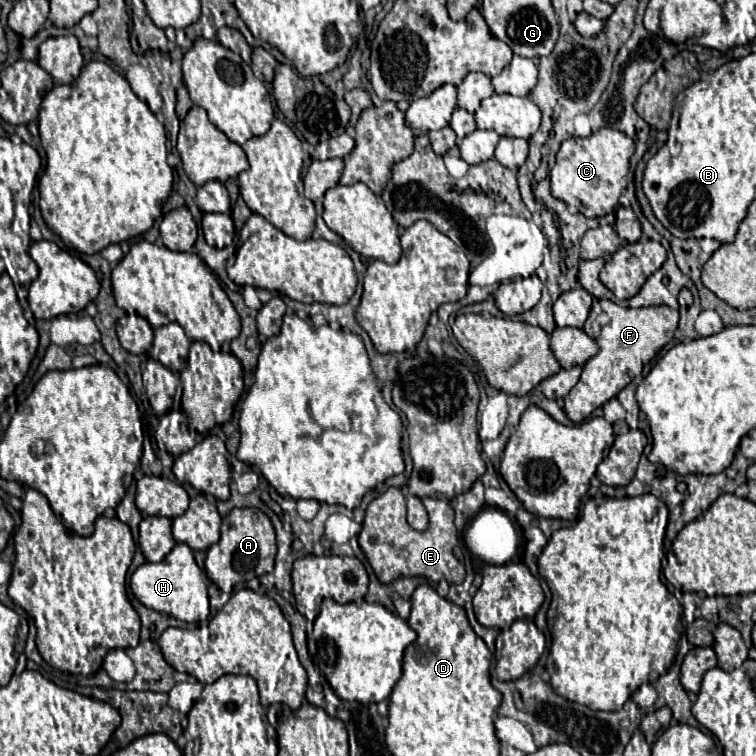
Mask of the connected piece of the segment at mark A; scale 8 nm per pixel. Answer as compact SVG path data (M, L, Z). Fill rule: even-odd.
M244 507L244 509L232 509L224 521L222 521L222 537L218 543L214 543L206 552L206 573L210 575L210 581L216 583L222 591L232 593L232 589L238 583L250 581L254 577L260 577L264 573L270 573L274 569L274 557L276 557L276 535L272 521L268 519L266 513L254 507Z

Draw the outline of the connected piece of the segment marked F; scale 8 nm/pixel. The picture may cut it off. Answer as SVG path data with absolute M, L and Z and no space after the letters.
M596 299L584 325L584 331L598 343L600 351L596 353L596 357L590 357L586 361L580 381L564 397L566 415L574 423L580 423L594 409L616 397L638 373L642 373L644 365L650 363L660 353L660 349L674 337L676 327L678 311L668 305L630 309L608 299Z

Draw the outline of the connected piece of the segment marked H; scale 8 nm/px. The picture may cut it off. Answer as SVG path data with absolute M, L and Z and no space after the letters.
M176 543L174 549L164 557L164 561L140 565L130 579L130 589L140 603L148 605L148 609L168 613L170 617L176 617L186 623L204 621L210 614L205 573L196 565L192 549L184 543Z

